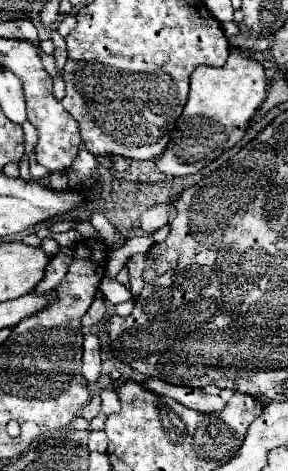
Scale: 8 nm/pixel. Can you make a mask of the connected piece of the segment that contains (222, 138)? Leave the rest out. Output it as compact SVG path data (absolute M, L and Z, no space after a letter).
M236 47L226 65L218 69L208 65L194 69L190 77L190 97L174 129L174 139L170 139L170 147L166 147L164 155L156 161L156 167L164 175L192 175L218 159L226 149L232 149L244 137L248 121L266 99L266 75L262 63L242 57L238 51L240 47Z

